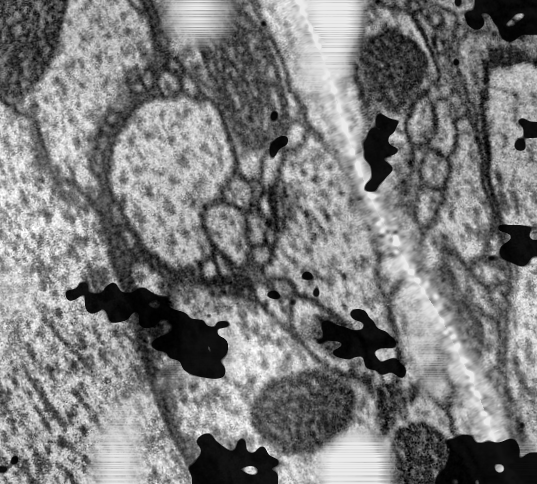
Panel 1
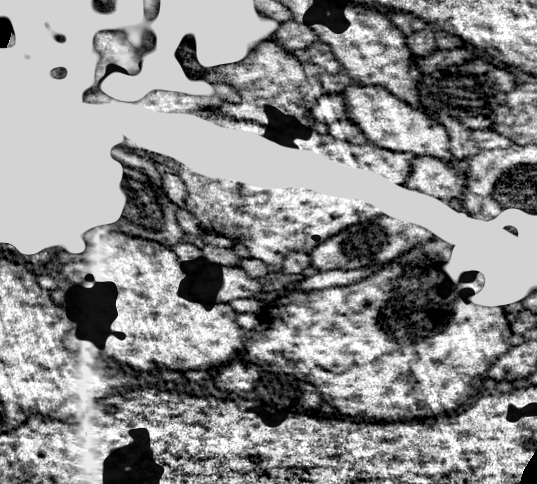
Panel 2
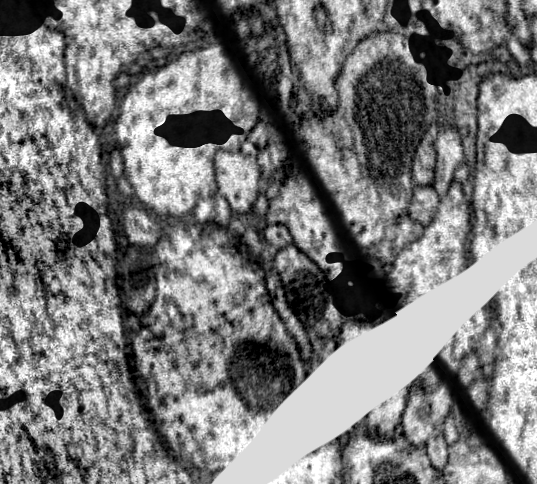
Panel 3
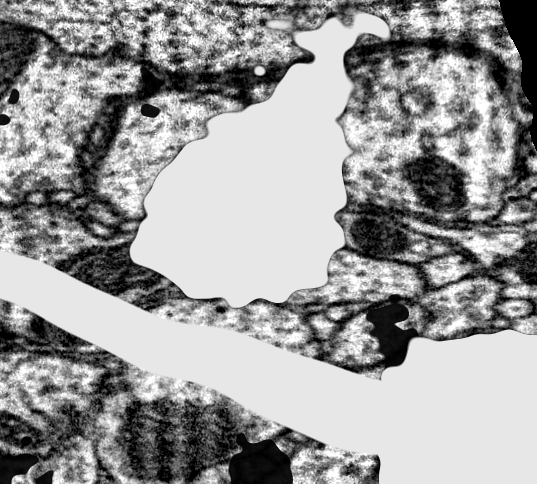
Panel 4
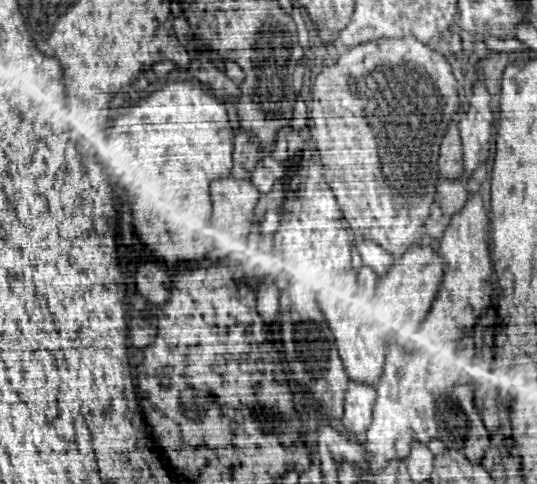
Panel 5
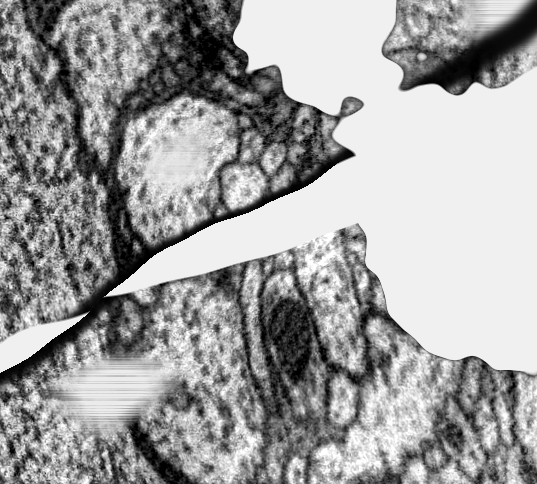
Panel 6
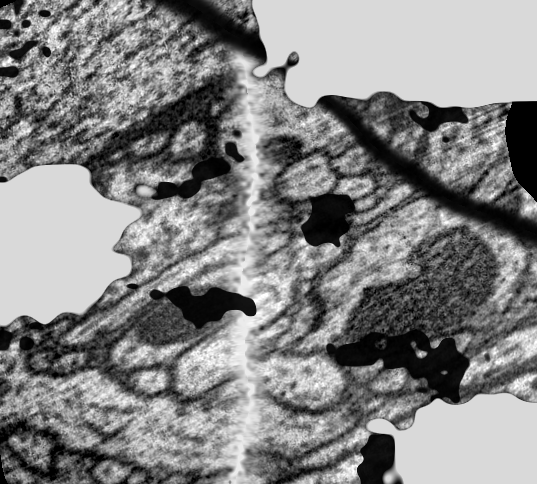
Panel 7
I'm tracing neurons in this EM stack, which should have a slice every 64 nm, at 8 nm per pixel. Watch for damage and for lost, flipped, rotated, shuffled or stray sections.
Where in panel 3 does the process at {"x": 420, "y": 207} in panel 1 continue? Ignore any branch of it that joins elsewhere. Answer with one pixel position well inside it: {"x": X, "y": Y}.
{"x": 410, "y": 231}

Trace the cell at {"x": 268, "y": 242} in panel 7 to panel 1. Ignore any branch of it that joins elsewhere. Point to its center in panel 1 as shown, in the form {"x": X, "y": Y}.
{"x": 283, "y": 289}

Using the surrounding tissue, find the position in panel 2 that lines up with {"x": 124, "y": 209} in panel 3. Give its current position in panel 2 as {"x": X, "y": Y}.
{"x": 224, "y": 385}

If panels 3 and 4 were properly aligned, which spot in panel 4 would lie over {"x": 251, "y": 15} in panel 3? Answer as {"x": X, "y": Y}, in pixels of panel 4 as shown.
{"x": 32, "y": 328}

